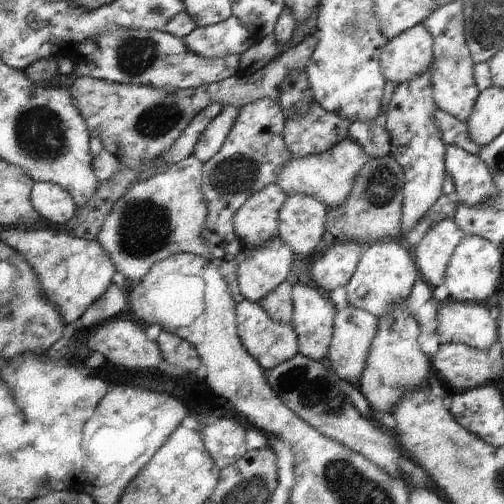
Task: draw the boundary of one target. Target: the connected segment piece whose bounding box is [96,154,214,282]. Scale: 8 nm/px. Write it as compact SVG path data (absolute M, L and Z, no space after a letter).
M192 154L169 166L167 171L132 185L120 200L114 202L96 239L108 253L116 270L124 274L129 281L142 280L155 262L176 253L194 253L206 260L213 260L214 257L201 236L208 212L202 192L202 166L204 163Z

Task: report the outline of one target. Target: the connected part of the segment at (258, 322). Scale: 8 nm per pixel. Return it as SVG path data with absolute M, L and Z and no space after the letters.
M250 300L237 303L236 312L240 342L264 370L276 368L278 364L292 360L299 353L298 335L291 324L270 318L258 303Z

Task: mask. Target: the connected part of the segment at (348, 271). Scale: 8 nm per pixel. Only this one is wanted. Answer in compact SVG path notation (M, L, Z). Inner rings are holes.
M352 240L336 241L312 266L311 274L315 285L330 293L338 286L348 284L358 266L364 247L363 244Z

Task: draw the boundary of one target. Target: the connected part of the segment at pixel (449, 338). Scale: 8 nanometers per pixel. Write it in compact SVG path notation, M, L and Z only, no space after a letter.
M448 300L438 307L436 314L436 336L439 344L458 343L478 348L478 350L489 350L493 342L498 340L497 321L490 317L489 310L485 305L475 302L454 302Z

